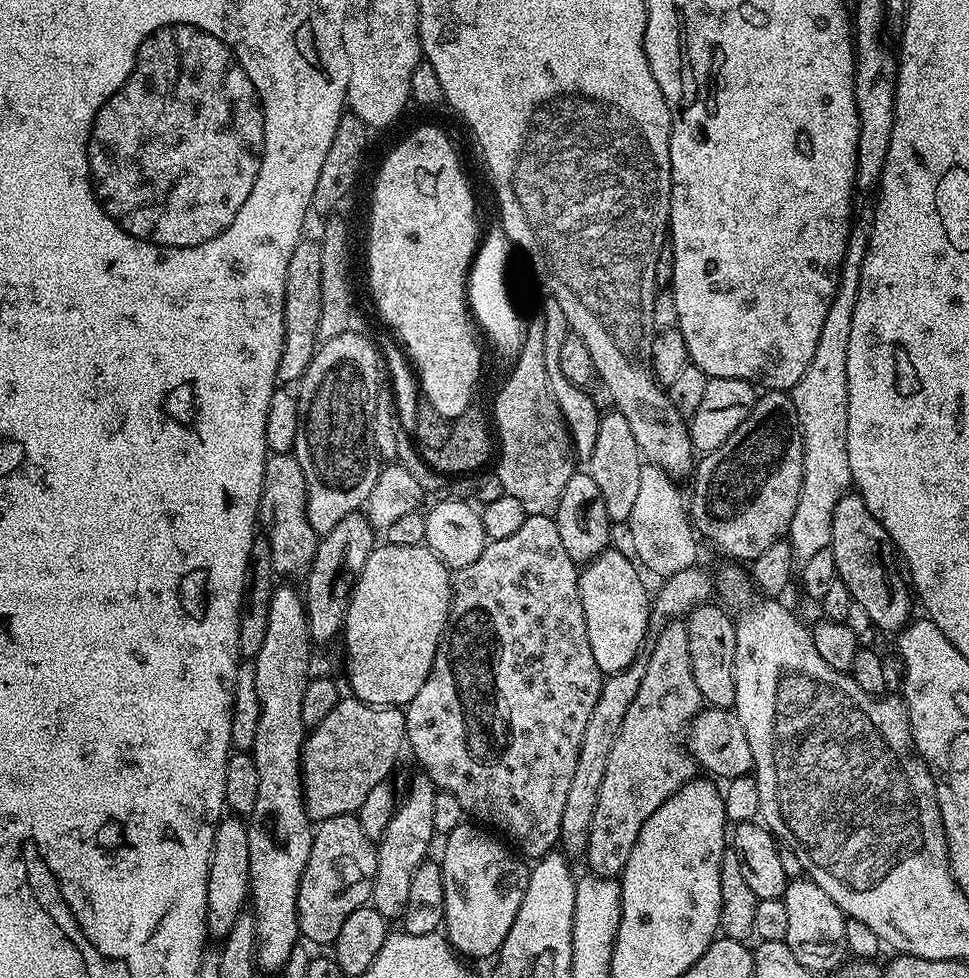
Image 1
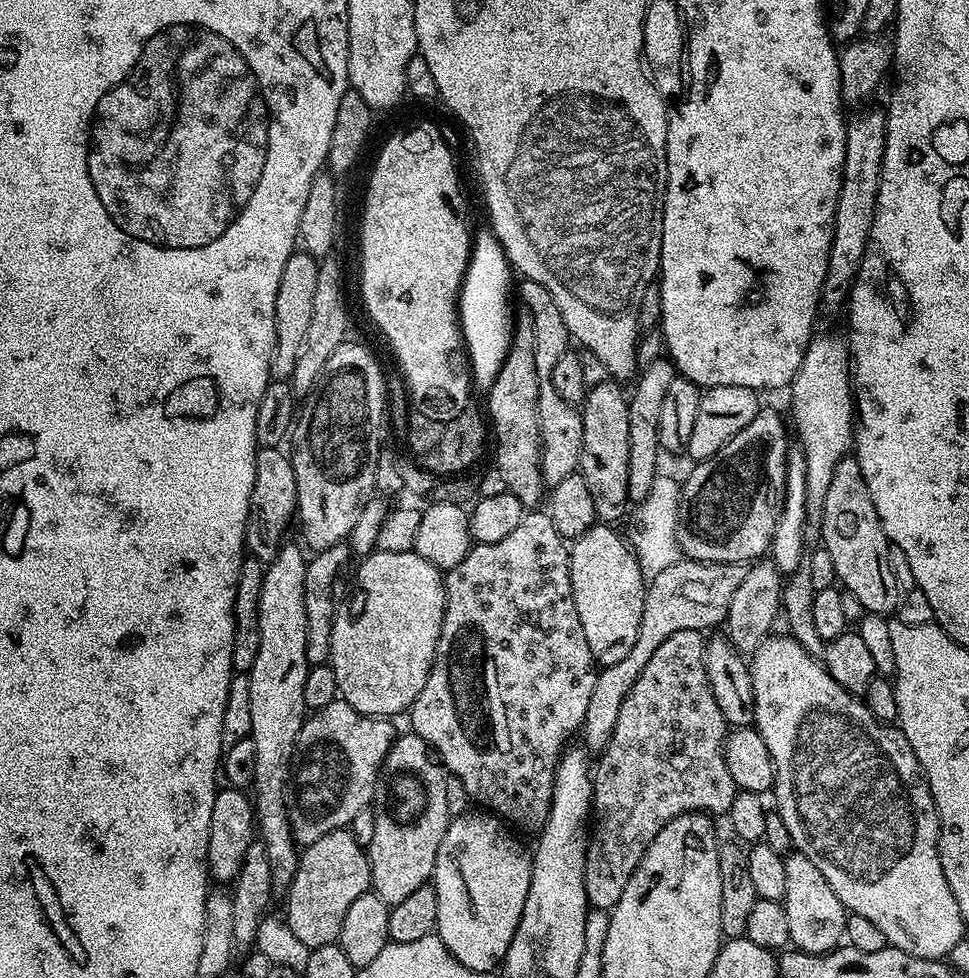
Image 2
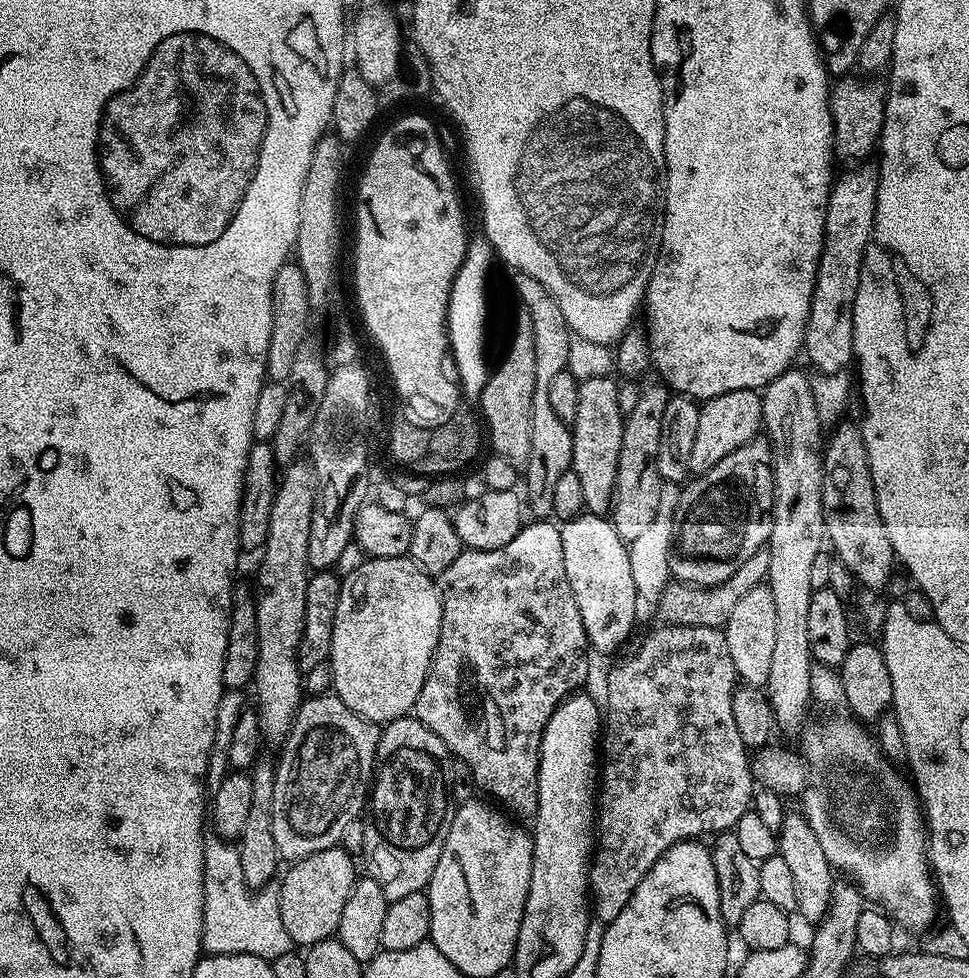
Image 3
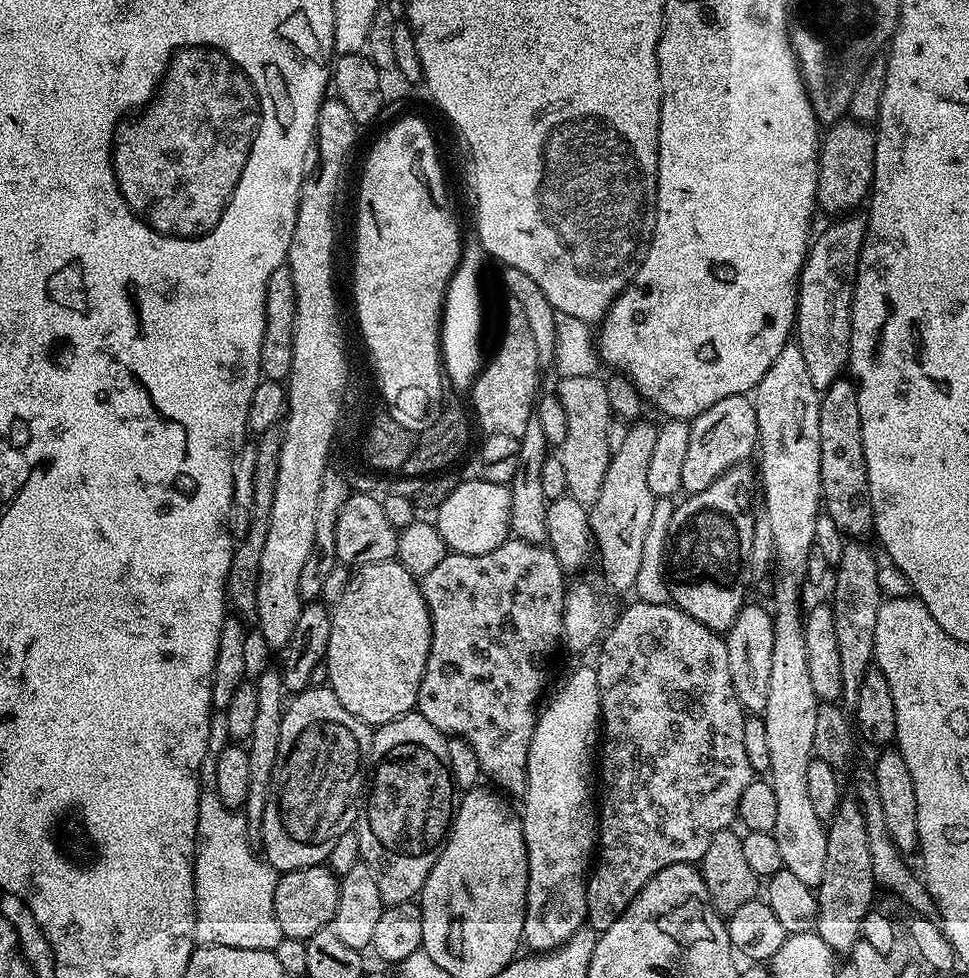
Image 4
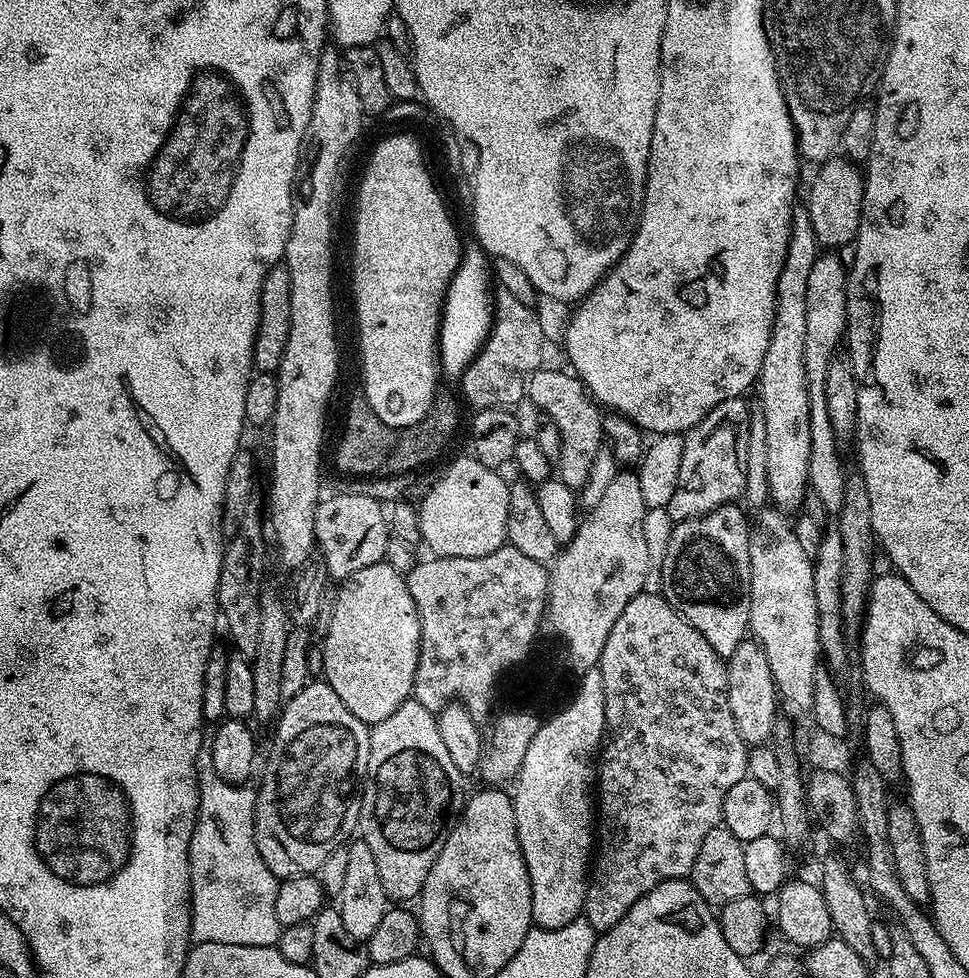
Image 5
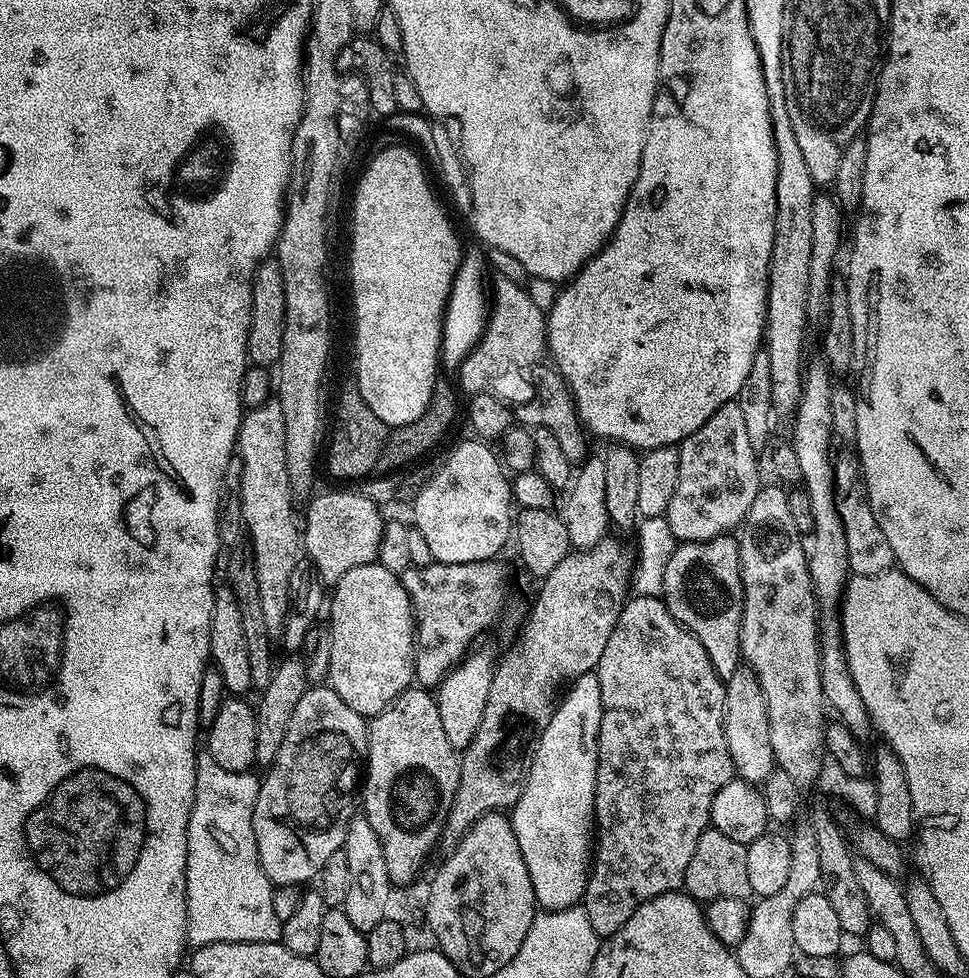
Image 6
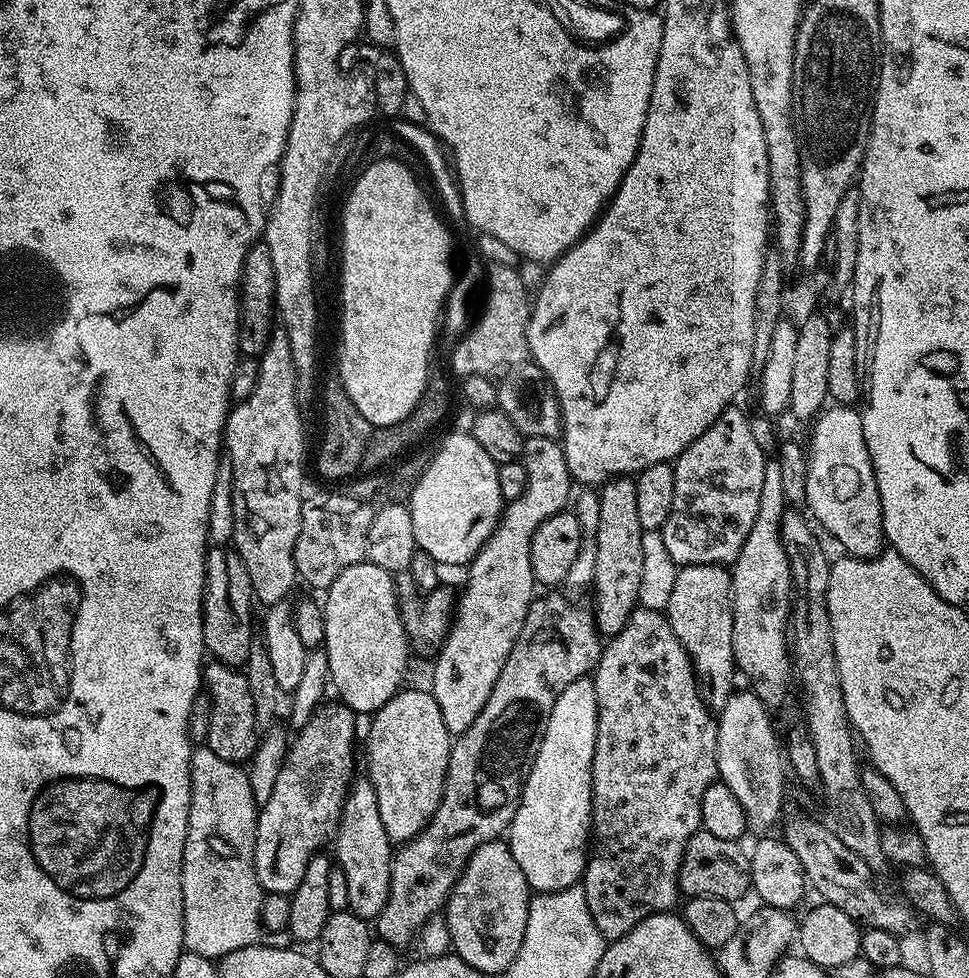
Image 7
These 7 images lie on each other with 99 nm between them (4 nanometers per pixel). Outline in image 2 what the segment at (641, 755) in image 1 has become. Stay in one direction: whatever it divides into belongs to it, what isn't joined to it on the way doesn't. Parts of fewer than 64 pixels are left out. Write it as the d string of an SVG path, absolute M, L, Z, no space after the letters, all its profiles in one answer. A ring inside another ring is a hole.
M678 630L678 634L670 634L658 650L654 650L654 658L646 662L646 670L638 674L638 682L634 682L634 690L626 694L626 702L622 702L622 711L618 713L618 722L614 725L614 734L610 734L610 742L604 747L604 751L599 753L597 762L594 764L594 775L592 778L592 812L594 819L590 824L590 839L588 842L588 853L584 859L584 881L586 882L586 898L589 905L596 910L610 910L622 898L622 890L630 882L638 862L642 862L642 854L654 842L658 830L666 826L674 818L678 818L683 812L703 812L705 814L726 814L734 802L738 791L734 778L726 766L724 757L724 741L726 739L726 725L722 710L718 710L718 702L714 698L714 690L710 690L710 682L706 678L706 666L704 665L704 645L706 636L704 632L694 630Z

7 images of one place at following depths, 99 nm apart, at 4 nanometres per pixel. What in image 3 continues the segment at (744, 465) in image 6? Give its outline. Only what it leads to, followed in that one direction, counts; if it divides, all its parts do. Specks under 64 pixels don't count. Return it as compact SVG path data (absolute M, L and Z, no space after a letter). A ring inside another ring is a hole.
M751 388L730 390L730 394L718 394L713 400L703 401L698 431L694 433L694 446L690 450L689 473L699 474L710 470L710 466L718 466L718 462L722 462L726 454L734 454L734 450L741 448L743 444L757 439L764 422L760 397L761 393Z

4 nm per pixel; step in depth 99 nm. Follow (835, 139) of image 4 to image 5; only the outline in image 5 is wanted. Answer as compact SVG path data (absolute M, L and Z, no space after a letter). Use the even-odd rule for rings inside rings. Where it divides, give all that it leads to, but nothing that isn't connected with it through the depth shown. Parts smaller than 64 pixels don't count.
M833 158L819 165L814 180L810 184L804 207L814 230L816 243L826 250L846 244L851 245L862 219L860 212L864 204L864 178L861 169L853 161L844 158Z

